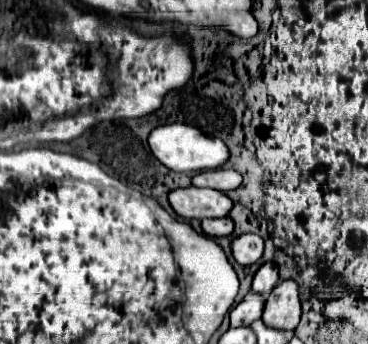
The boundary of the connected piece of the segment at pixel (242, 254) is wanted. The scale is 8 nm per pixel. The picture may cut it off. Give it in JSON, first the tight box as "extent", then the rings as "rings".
{"extent":[232,233,264,265],"rings":[[[246,233],[246,235],[238,235],[232,241],[232,257],[240,263],[240,265],[252,265],[262,257],[264,251],[264,241],[260,235],[254,233]]]}

